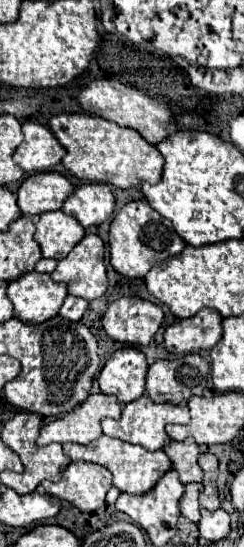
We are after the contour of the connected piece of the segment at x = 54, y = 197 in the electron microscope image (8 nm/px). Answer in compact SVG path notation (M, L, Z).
M58 171L34 173L18 189L18 207L24 215L40 215L62 209L62 203L72 195L72 183Z

